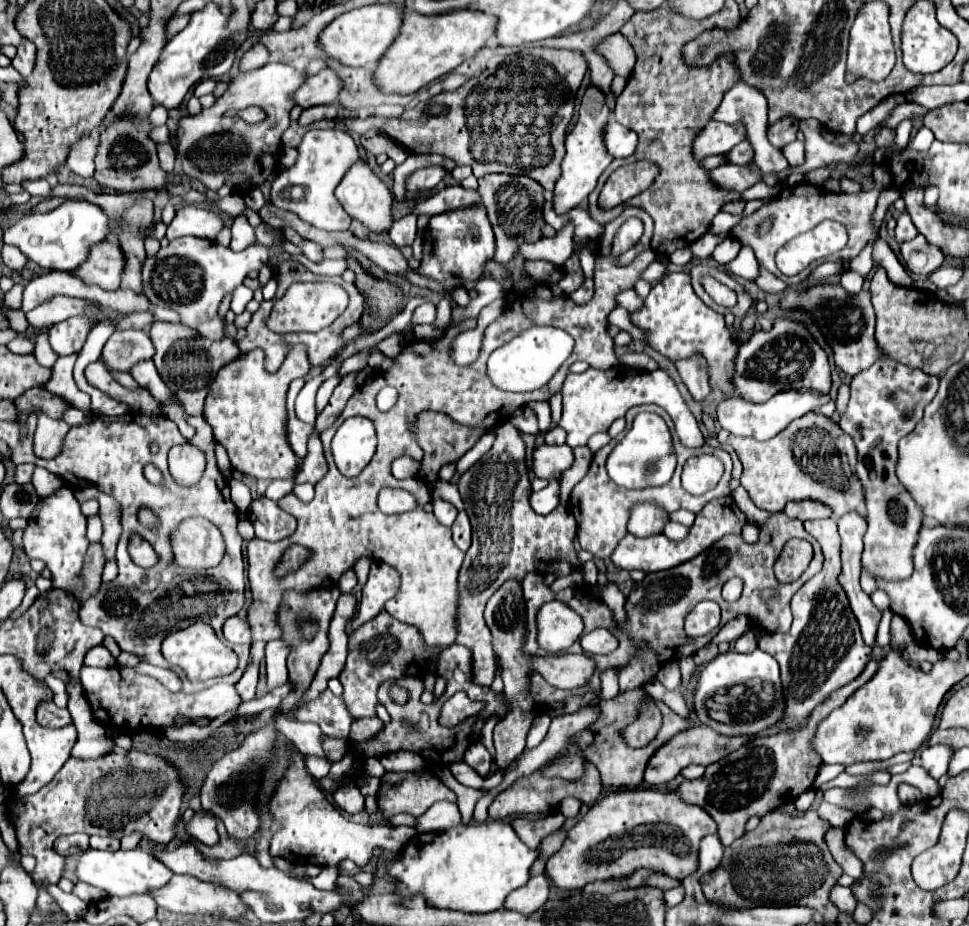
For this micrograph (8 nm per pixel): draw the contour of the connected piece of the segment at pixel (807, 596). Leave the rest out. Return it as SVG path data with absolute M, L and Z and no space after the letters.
M814 519L804 521L804 529L820 543L824 551L824 567L810 581L806 581L800 591L792 597L794 623L788 633L764 635L758 647L770 653L782 671L782 687L786 697L788 715L784 717L784 727L796 727L802 723L816 705L820 705L834 689L850 683L860 675L872 649L862 641L858 621L850 609L844 587L838 581L840 575L840 537L836 531L836 519Z

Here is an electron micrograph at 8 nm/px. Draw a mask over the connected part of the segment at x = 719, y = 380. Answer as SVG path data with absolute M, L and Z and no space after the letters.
M666 273L656 285L652 285L644 307L632 315L632 323L650 333L648 343L668 359L688 357L702 353L710 365L710 385L726 387L732 371L732 359L736 355L736 343L724 323L724 315L710 309L694 291L688 273Z

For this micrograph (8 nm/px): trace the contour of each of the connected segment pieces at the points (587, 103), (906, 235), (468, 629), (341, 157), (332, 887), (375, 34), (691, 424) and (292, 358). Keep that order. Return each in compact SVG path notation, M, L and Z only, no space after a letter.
M590 85L582 97L578 123L566 137L566 157L562 161L562 177L558 179L556 189L554 189L554 207L558 213L566 213L568 209L582 205L588 199L588 195L594 191L598 177L614 161L614 157L606 151L606 143L604 143L604 133L610 121L610 113L612 109L606 103L600 89Z
M906 211L900 213L900 215L896 217L896 241L898 241L898 243L910 241L910 239L914 239L916 235L918 235L918 231L916 231L910 215L908 215Z
M504 421L500 427L496 427L496 441L492 449L484 453L466 473L462 473L456 485L472 523L472 545L466 551L466 559L458 575L456 643L472 651L474 683L490 687L496 675L496 661L490 643L490 631L482 617L490 595L506 579L522 579L528 571L560 575L578 571L580 561L574 549L578 525L568 506L564 504L545 516L532 511L526 445L520 431L510 421Z
M312 129L298 145L298 159L290 169L278 173L272 181L270 203L278 209L296 213L302 221L324 231L346 231L350 227L350 215L342 209L334 197L334 189L348 171L350 163L360 159L360 151L354 139L342 129Z
M330 867L328 869L322 869L322 873L318 877L304 877L308 879L316 889L326 889L326 891L336 891L336 879L338 879L338 873L332 873Z
M366 5L366 7L360 7L360 9L348 11L348 13L336 17L326 27L326 31L320 35L322 49L330 57L336 57L346 65L376 67L378 61L388 51L388 47L398 37L404 13L406 13L406 7L398 7L398 5Z
M618 365L608 371L598 371L598 369L590 367L580 375L570 373L564 381L562 395L564 395L564 411L562 411L558 425L566 431L566 435L568 435L566 443L570 447L586 445L592 435L596 435L600 431L608 431L608 427L614 423L614 419L624 417L630 407L644 405L644 403L654 403L672 417L676 433L686 447L704 445L704 437L698 429L694 415L690 413L688 405L684 403L674 381L660 369L638 371L638 369L630 369L626 365Z
M290 347L290 353L282 367L276 373L268 373L264 367L264 353L262 351L250 351L242 353L238 359L228 363L228 367L222 367L212 383L212 391L208 393L206 405L204 405L204 419L214 431L214 439L228 451L230 463L236 471L256 477L256 479L290 479L296 475L298 459L292 455L292 449L288 443L284 443L284 395L288 391L288 385L304 377L310 369L308 357L304 355L304 347Z

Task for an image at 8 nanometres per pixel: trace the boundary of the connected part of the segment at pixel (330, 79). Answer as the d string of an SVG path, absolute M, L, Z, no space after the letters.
M324 69L318 75L310 77L306 87L296 91L294 99L296 105L300 107L310 107L310 105L324 105L324 103L336 103L340 89L342 89L342 79L336 75L332 69Z

